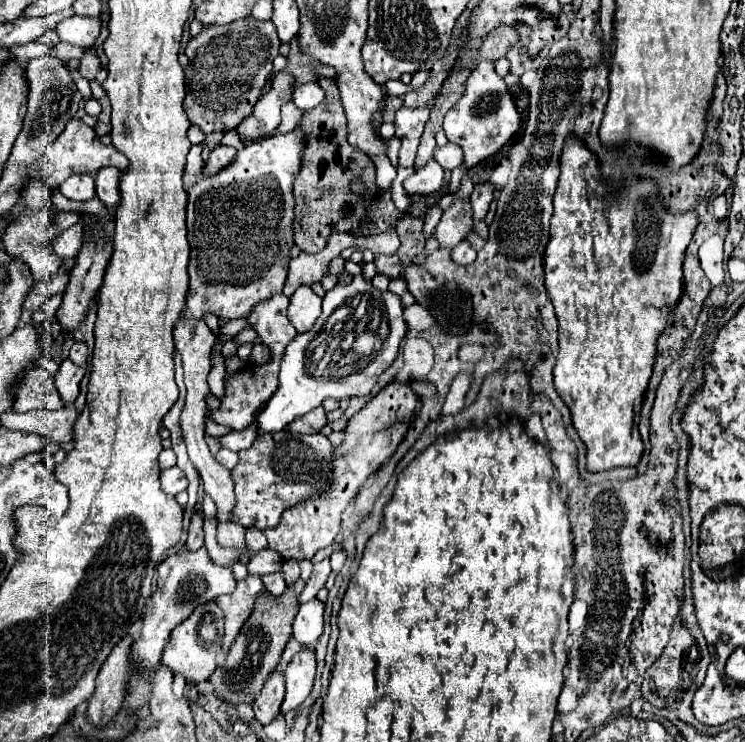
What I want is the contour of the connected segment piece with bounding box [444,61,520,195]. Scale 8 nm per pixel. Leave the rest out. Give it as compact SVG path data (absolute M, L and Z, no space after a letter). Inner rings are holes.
M480 61L466 81L464 95L444 117L444 133L448 141L464 149L464 163L452 171L448 193L455 194L460 188L460 179L470 170L470 167L498 153L518 129L520 129L520 115L516 111L508 85L504 83L504 77L496 73L492 61Z

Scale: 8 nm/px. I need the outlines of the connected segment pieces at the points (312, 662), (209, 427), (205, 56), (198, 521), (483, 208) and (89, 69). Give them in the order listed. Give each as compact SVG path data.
M302 647L302 651L292 657L288 669L284 671L286 697L282 703L282 713L298 707L310 695L314 675L316 675L316 653L308 647Z
M207 418L205 421L205 434L215 438L220 438L223 435L226 435L230 429L226 426L219 425L213 420Z
M244 17L232 21L228 25L208 25L196 37L192 37L186 45L188 67L184 69L186 75L186 99L184 111L188 119L202 129L202 133L216 133L216 131L232 131L236 129L254 109L258 103L262 89L272 73L272 61L280 55L280 39L276 35L276 27L272 21L258 21L254 17Z
M202 513L192 515L192 523L188 529L188 539L186 539L186 551L198 551L202 547L204 533L202 533Z
M488 181L488 183L478 183L470 195L472 199L472 209L474 209L474 219L484 219L488 209L490 209L490 203L494 199L494 185Z
M86 55L86 59L82 59L80 61L80 69L78 69L86 79L94 79L96 77L96 73L100 71L100 61L98 61L98 57L96 55Z

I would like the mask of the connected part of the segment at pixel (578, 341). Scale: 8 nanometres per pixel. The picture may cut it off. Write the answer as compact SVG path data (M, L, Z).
M574 137L566 139L566 147L560 155L560 179L558 179L558 189L554 195L554 213L552 213L552 221L550 221L550 243L544 253L544 277L546 277L548 295L552 299L552 305L556 309L556 317L558 317L558 325L560 325L560 335L558 335L560 351L558 351L556 367L554 367L554 387L558 391L560 399L568 405L570 415L572 415L572 425L588 449L586 469L590 473L610 471L614 467L638 467L638 463L640 463L640 457L644 453L644 445L642 445L640 431L638 431L642 401L646 395L648 381L652 377L658 337L668 327L668 315L674 311L674 307L682 295L682 283L684 283L682 261L684 261L686 247L692 241L696 225L698 225L698 217L694 211L684 213L684 215L670 215L664 209L662 199L656 195L656 185L646 179L630 179L626 189L622 191L622 195L610 195L606 191L606 187L602 185L596 155L592 151L588 151L588 147L582 143L582 139L574 139Z

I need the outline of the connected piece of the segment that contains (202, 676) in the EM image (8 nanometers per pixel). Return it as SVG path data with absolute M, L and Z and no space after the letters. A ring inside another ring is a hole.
M216 603L200 605L186 619L186 623L174 629L162 655L162 665L166 665L172 671L172 675L182 675L188 685L208 681L210 675L216 671L216 655L222 649L222 635L224 635L224 619L218 605Z

